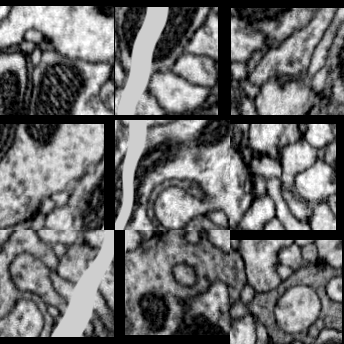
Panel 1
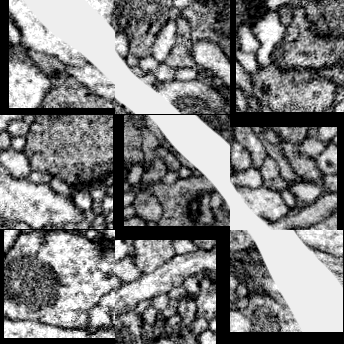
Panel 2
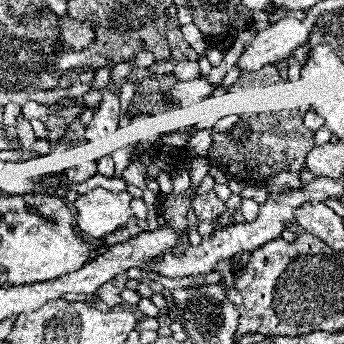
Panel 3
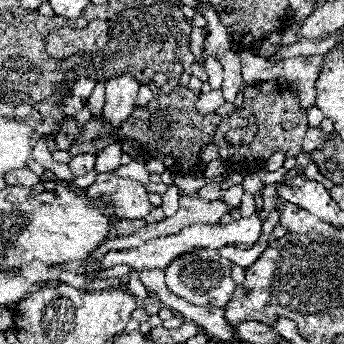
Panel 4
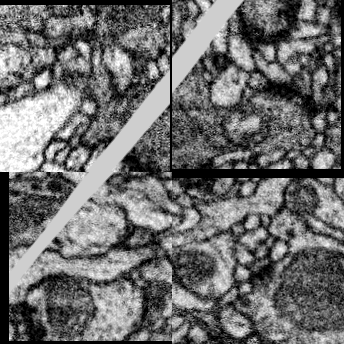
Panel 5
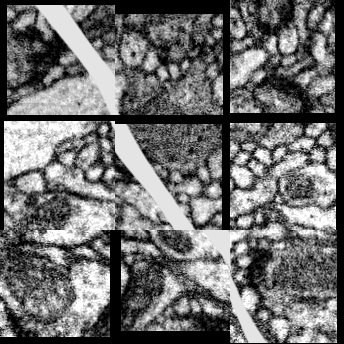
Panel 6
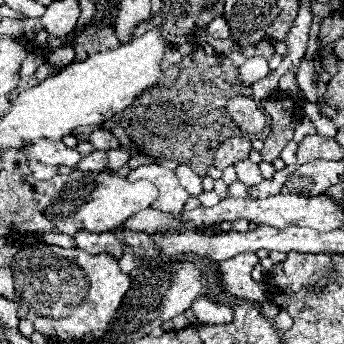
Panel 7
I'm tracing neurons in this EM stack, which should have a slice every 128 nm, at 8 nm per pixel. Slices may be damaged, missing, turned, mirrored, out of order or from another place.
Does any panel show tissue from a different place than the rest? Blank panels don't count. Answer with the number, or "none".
1

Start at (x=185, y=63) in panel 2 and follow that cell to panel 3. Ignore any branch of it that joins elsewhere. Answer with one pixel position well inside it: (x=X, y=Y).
(x=180, y=51)

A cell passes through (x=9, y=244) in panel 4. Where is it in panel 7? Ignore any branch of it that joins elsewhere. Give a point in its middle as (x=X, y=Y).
(x=16, y=206)

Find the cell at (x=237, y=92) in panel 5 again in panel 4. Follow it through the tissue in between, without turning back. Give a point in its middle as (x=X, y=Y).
(x=207, y=104)

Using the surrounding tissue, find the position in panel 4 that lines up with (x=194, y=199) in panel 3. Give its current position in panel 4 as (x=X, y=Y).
(x=193, y=195)

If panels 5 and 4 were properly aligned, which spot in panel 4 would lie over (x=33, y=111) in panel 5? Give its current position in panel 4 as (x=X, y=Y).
(x=36, y=113)

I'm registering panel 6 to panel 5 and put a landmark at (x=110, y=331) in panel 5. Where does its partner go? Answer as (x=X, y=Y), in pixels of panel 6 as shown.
(x=87, y=321)

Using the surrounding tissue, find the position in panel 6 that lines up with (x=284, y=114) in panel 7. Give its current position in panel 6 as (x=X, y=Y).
(x=282, y=107)

